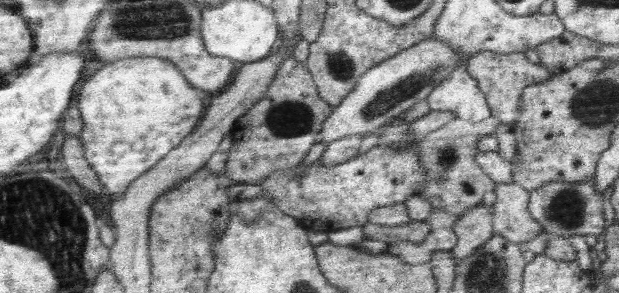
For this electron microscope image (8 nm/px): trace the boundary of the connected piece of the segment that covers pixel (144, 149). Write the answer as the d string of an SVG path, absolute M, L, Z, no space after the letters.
M128 58L96 70L94 76L88 74L79 95L79 107L85 120L85 129L79 137L83 140L87 159L101 177L106 192L123 196L133 182L149 173L194 134L206 110L206 98L202 94L204 89L196 88L181 67L167 58Z

